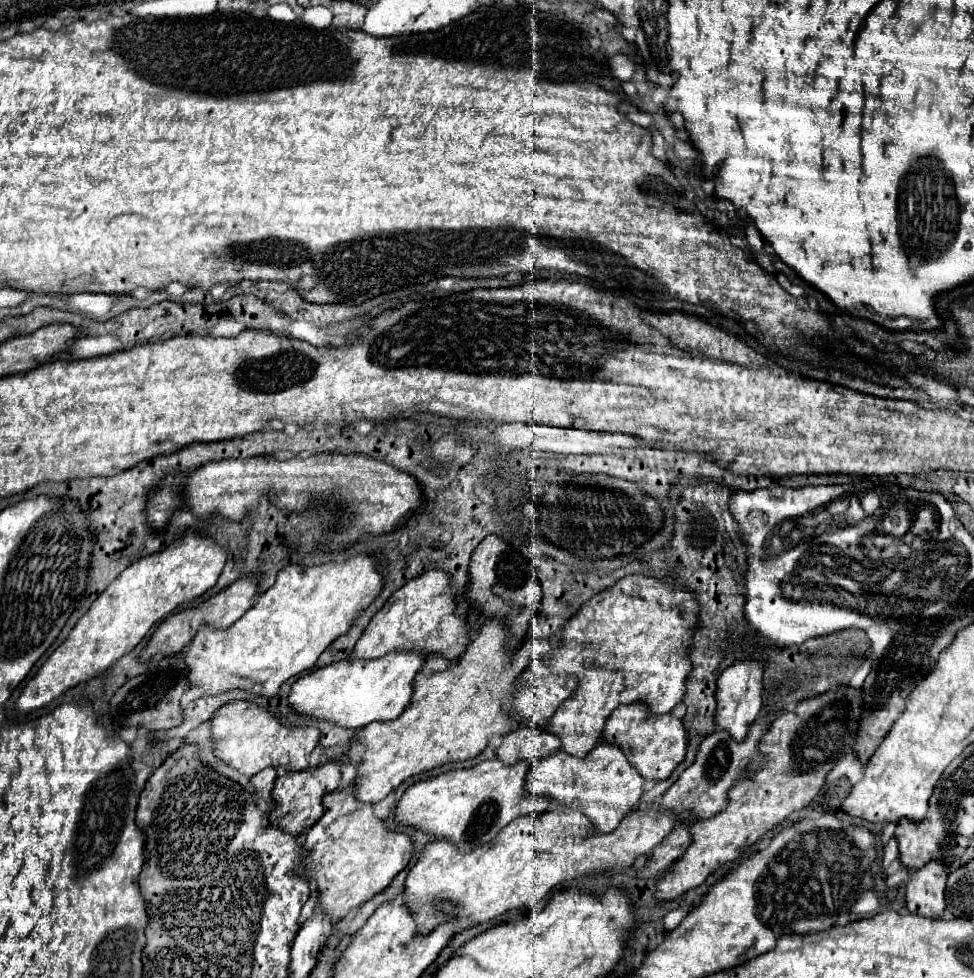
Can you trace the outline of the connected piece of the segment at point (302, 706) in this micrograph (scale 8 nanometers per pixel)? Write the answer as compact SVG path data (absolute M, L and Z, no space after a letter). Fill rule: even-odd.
M398 650L372 660L338 660L298 678L288 696L300 714L326 718L342 728L364 728L370 722L398 718L414 694L414 678L422 670L426 654L420 650Z

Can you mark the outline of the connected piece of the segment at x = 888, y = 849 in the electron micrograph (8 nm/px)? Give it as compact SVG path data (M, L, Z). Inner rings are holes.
M890 838L890 842L884 846L884 876L886 876L886 870L890 866L890 862L898 856L898 840L896 838Z

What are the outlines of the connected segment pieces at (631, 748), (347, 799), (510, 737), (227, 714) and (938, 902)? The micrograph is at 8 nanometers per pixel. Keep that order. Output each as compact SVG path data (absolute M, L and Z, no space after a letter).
M634 702L616 708L606 722L604 738L614 740L614 744L622 744L622 750L626 756L630 756L634 768L638 768L638 772L642 772L642 776L648 780L668 778L672 770L684 760L688 748L688 732L682 718L676 718L674 714L656 716L650 712L646 702Z
M354 784L326 794L324 806L324 816L306 834L304 874L316 882L324 912L330 914L332 922L338 922L352 908L382 892L392 878L408 866L414 842L408 834L386 828L386 822L374 816L374 806L356 798Z
M524 728L520 732L506 734L502 744L496 748L496 758L504 764L514 764L518 760L538 760L538 756L546 756L546 752L554 752L560 748L560 738L546 728Z
M242 700L224 704L220 710L216 710L212 720L214 754L246 776L254 776L266 766L276 766L276 768L286 766L288 770L308 768L308 756L318 744L320 736L322 734L318 728L286 726L268 708L262 708L254 702L242 702Z
M932 860L910 876L906 884L906 908L912 914L926 918L942 918L942 912L946 908L946 870L946 864L942 864L940 860Z

